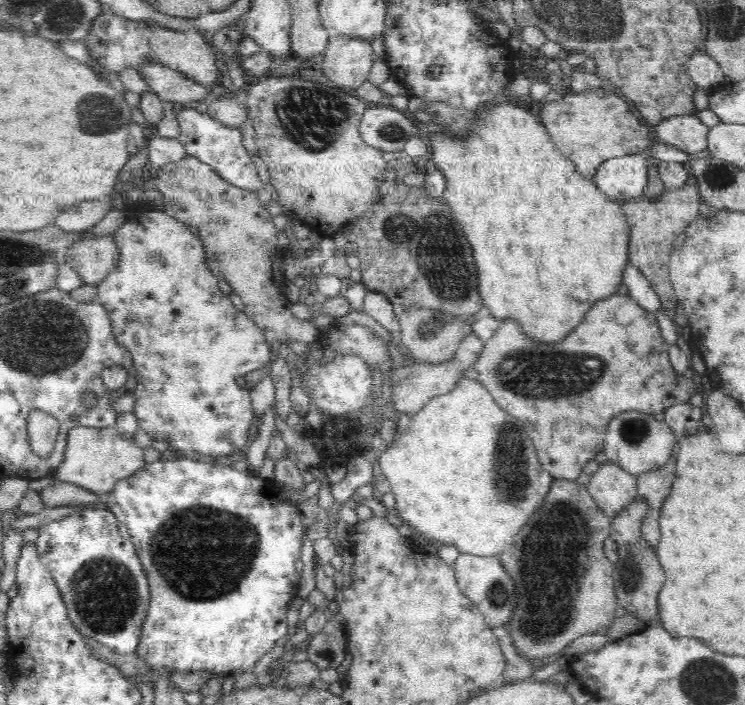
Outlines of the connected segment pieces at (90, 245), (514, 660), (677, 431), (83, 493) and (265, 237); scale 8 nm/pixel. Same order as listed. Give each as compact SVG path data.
M113 235L80 239L68 248L66 265L82 278L83 285L97 286L119 264L120 252Z
M502 625L502 628L496 627L493 629L493 633L499 640L500 648L507 662L506 670L504 674L500 676L498 684L529 678L536 670L532 659L520 655L520 653L516 651L516 647L512 645L512 639L510 639L508 630L504 628L504 625Z
M689 402L676 403L664 410L665 423L677 437L694 435L702 420L702 409Z
M58 480L42 489L39 494L46 507L98 506L103 499L100 494L86 490L80 485Z
M186 155L184 158L161 166L152 181L151 187L164 195L162 213L168 213L187 226L193 226L199 230L199 239L207 256L207 266L212 275L218 280L226 281L232 287L233 292L241 297L246 306L249 318L256 314L270 314L270 318L254 318L256 325L264 331L264 338L268 344L275 340L281 342L301 342L310 346L315 345L320 334L314 324L309 321L299 320L291 312L292 302L280 294L286 284L283 279L281 267L275 261L273 251L278 250L278 230L272 217L268 213L267 205L258 199L257 191L242 189L222 179L218 172L211 166L204 164L198 158Z

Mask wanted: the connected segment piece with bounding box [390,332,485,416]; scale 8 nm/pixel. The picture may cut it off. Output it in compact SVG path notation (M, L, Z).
M473 332L464 336L460 342L454 358L445 363L439 363L437 366L426 366L420 362L414 362L413 365L403 365L392 370L390 378L392 380L392 408L402 414L415 415L422 410L428 401L436 396L448 394L456 388L456 384L462 380L462 372L474 366L480 351L483 349L485 341L478 338Z

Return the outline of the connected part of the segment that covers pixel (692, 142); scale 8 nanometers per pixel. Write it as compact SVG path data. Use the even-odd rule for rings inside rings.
M696 114L666 118L656 124L658 141L668 143L688 154L707 150L709 127Z

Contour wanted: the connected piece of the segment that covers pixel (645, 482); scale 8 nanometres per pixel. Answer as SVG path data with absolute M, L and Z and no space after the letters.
M676 455L670 456L660 468L650 470L637 476L637 493L643 498L655 514L670 494L676 468Z

